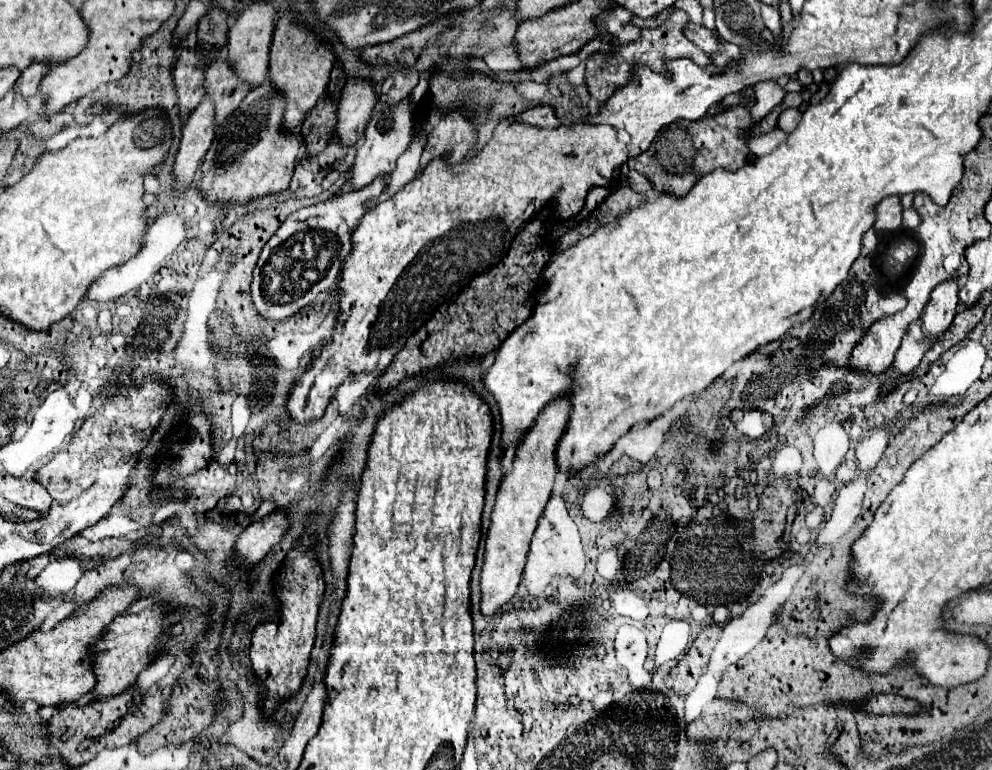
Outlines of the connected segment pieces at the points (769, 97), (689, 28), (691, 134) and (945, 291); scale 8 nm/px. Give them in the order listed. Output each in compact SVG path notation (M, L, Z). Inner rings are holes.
M771 80L771 82L765 82L765 84L757 84L757 86L761 86L761 88L759 88L759 100L757 100L757 104L755 104L753 108L749 108L749 110L751 110L751 114L753 114L753 120L759 124L759 120L783 100L785 90L783 90L777 82L773 82L773 80Z
M687 24L687 26L683 28L683 34L685 34L697 48L701 48L701 50L707 52L707 54L711 54L711 52L717 50L717 38L715 38L715 34L713 34L709 28L705 28L705 26Z
M731 106L723 114L715 116L705 114L701 120L695 122L677 120L669 128L657 134L657 140L649 146L649 150L639 154L637 158L629 158L627 166L637 172L647 172L649 176L653 176L653 180L657 180L657 190L667 188L669 192L683 196L687 194L687 190L691 190L691 186L699 176L719 166L727 170L737 170L747 162L749 150L747 150L747 134L743 130L751 126L753 126L751 114L743 106Z
M945 280L933 292L931 300L923 310L923 332L925 336L941 336L957 314L959 302L959 280Z

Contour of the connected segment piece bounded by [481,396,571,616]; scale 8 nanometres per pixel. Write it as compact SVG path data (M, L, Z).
M567 396L555 398L541 410L535 424L527 430L527 434L519 442L513 458L513 468L499 486L497 502L491 514L491 526L485 540L487 552L481 574L481 592L483 592L481 610L485 616L497 614L497 610L503 604L507 604L517 592L517 584L521 580L521 572L527 562L527 552L533 532L537 528L537 520L553 490L557 474L555 450L569 422L569 412L571 412L571 400Z

